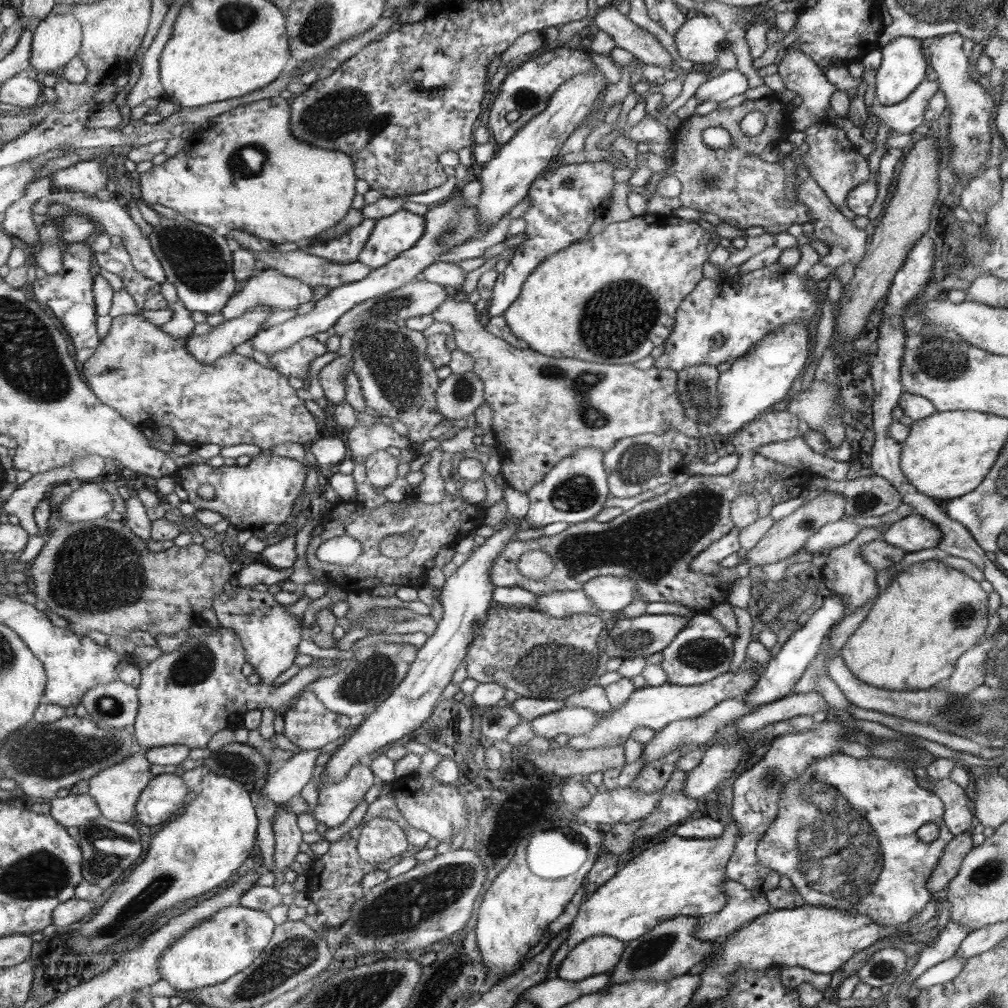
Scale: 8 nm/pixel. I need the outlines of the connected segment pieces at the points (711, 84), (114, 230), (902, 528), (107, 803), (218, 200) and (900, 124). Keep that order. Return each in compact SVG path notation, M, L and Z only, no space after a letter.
M738 68L719 71L698 88L695 98L700 102L722 102L745 93L748 88L748 78Z
M52 189L55 199L54 202L58 204L66 204L72 208L74 213L88 216L94 220L94 225L103 233L107 233L110 236L117 236L122 238L122 245L126 247L126 251L131 256L133 265L138 271L141 271L146 278L154 279L154 282L162 284L167 280L165 270L158 260L158 256L154 252L152 244L148 237L143 236L141 228L136 225L136 221L130 217L128 209L125 209L120 205L116 198L111 198L109 200L99 200L96 195L91 195L88 193L82 193L82 191L70 191L70 189Z
M912 514L888 526L881 539L908 553L926 550L940 544L942 534L938 527L936 522Z
M140 750L126 757L126 760L104 769L88 779L88 794L92 795L96 801L102 816L116 822L130 822L134 816L137 816L138 797L141 796L142 789L148 788L149 782L155 777L150 769L151 764L144 751Z
M276 96L258 100L250 104L244 104L232 108L224 114L214 116L207 121L207 128L192 131L188 135L188 144L176 155L168 157L168 159L160 165L153 165L147 172L140 174L138 179L139 189L137 196L142 197L149 206L155 204L163 204L168 208L173 208L179 215L185 216L186 219L210 226L215 231L231 231L240 229L246 233L250 233L258 238L264 238L276 244L284 242L295 242L300 244L305 239L317 237L318 234L326 232L337 225L338 221L348 216L350 210L354 209L354 198L358 198L358 176L356 175L356 163L349 154L338 150L323 149L309 142L300 141L298 137L294 137L292 131L292 105L287 99Z
M937 81L922 82L913 94L910 94L906 101L898 105L886 106L875 102L867 107L870 116L876 115L877 118L896 134L916 135L918 128L926 121L925 112L928 108L930 98L939 92Z

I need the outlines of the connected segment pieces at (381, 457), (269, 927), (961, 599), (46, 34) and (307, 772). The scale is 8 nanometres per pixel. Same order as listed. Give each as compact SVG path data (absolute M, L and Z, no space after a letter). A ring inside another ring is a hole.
M378 450L370 454L364 461L368 483L373 487L388 487L397 477L399 463L397 458L388 454L386 450Z
M228 906L218 910L212 918L194 925L174 941L161 958L160 976L178 991L198 991L229 981L242 970L249 969L267 949L272 939L274 922L267 912L250 907Z
M936 560L926 561L924 564L915 563L898 572L880 594L881 596L873 600L874 605L868 611L866 619L858 625L858 629L840 651L846 666L866 684L899 691L933 688L950 678L958 658L973 648L974 643L986 632L989 594L976 580Z
M48 14L33 34L33 68L58 74L80 52L82 32L81 23L72 14Z
M320 749L300 750L286 761L280 768L273 768L267 780L262 784L262 793L276 806L286 804L292 796L300 794L301 790L308 784L308 780L315 771L316 758L320 756Z

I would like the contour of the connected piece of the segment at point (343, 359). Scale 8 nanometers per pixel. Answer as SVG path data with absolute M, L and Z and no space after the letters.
M338 356L322 367L318 374L318 382L322 386L325 398L332 406L342 404L346 392L346 371L350 366L352 356Z

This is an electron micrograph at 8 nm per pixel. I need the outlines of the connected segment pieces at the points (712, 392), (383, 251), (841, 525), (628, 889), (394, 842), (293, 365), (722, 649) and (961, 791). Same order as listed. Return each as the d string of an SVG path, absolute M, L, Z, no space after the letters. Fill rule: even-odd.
M692 365L677 373L680 375L680 395L685 405L686 417L692 419L693 422L700 420L707 425L715 421L720 410L721 398L719 397L718 381L721 372L712 365Z
M398 210L390 217L384 217L375 221L373 233L366 241L362 252L358 254L358 261L364 263L371 269L377 269L389 264L400 253L412 249L425 234L426 217L418 216L408 210Z
M840 519L836 522L824 525L816 534L806 541L804 548L808 554L820 554L827 551L844 546L848 542L852 542L858 532L862 530L860 525L850 522L846 519Z
M732 821L725 826L720 838L706 840L670 836L632 858L579 907L565 942L552 956L546 980L556 976L561 962L588 938L612 936L627 943L645 937L666 920L677 917L702 920L721 913L729 900L723 889L729 880L726 865L737 848L739 838L741 827Z
M375 816L362 828L357 850L362 860L378 865L407 851L409 842L400 826L386 816Z
M306 337L298 341L298 344L277 353L268 353L269 362L287 378L298 377L310 382L310 362L322 354L328 352L326 345L314 337Z
M696 612L690 625L678 633L676 640L662 650L660 667L668 675L668 683L678 686L703 685L721 674L728 673L733 656L735 636L731 635L717 618L708 612Z
M949 778L934 781L922 780L920 784L934 791L945 803L945 825L954 836L966 833L972 824L973 814L968 808L969 799L966 789Z

